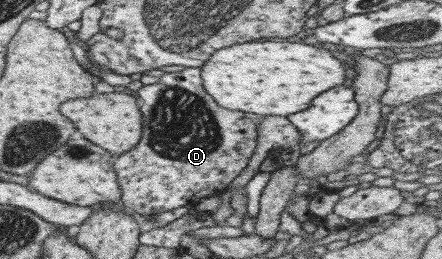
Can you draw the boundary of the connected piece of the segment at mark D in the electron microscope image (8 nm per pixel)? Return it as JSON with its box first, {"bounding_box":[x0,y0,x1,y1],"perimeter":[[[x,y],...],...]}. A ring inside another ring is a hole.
{"bounding_box":[112,67,256,215],"perimeter":[[[200,67],[164,72],[157,82],[142,85],[134,95],[142,118],[142,136],[133,148],[113,157],[112,168],[121,190],[120,203],[139,215],[155,215],[193,202],[205,190],[220,194],[246,166],[256,146],[256,121],[245,118],[244,112],[219,108],[204,91]]]}

